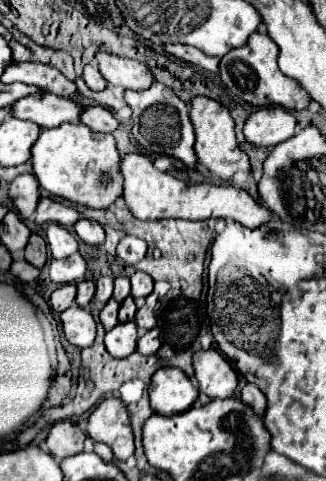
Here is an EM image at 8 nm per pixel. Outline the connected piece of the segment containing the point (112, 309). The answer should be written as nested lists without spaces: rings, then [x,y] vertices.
[[[111,298],[111,300],[105,304],[105,308],[101,310],[99,320],[101,320],[101,324],[103,324],[105,330],[111,330],[113,326],[119,324],[119,320],[117,320],[117,310],[119,310],[119,304],[117,304],[113,298]]]

